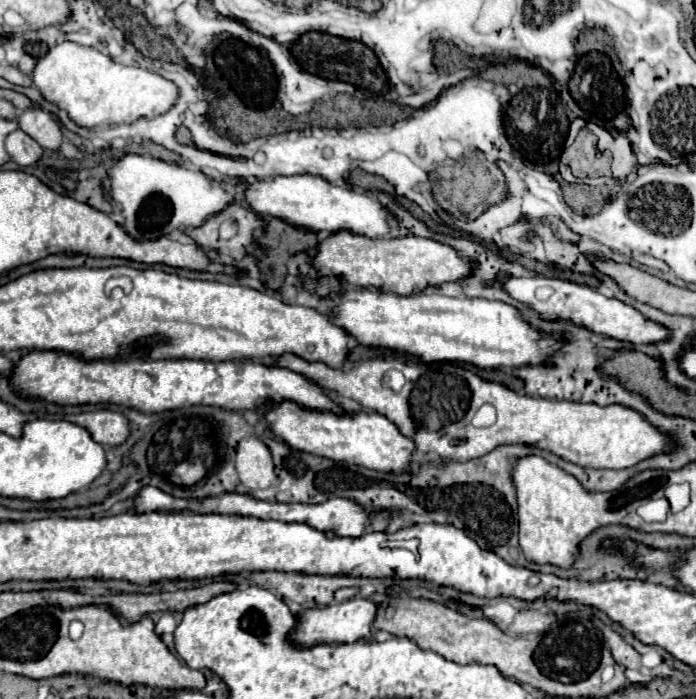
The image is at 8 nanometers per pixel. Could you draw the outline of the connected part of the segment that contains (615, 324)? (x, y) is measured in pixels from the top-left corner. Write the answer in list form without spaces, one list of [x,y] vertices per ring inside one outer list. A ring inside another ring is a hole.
[[[507,276],[503,282],[495,282],[495,284],[497,286],[501,284],[515,300],[525,302],[527,306],[531,306],[535,312],[539,312],[547,320],[555,320],[555,318],[571,320],[575,324],[581,324],[593,330],[595,334],[605,334],[617,340],[629,340],[635,346],[637,344],[657,344],[657,342],[665,342],[671,338],[671,330],[663,328],[663,324],[655,324],[653,320],[647,320],[639,310],[631,308],[629,304],[615,300],[615,298],[607,298],[591,290],[589,286],[581,286],[581,284],[567,282],[567,280],[545,278],[545,276],[535,276],[535,278]]]

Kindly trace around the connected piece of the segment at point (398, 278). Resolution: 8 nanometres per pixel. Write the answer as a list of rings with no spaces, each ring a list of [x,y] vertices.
[[[339,232],[319,242],[319,252],[313,258],[313,268],[319,276],[337,274],[345,282],[357,286],[383,288],[395,294],[409,296],[427,288],[441,288],[447,282],[461,282],[473,276],[477,262],[459,256],[459,252],[431,238],[399,236],[399,238],[369,238],[351,232]]]

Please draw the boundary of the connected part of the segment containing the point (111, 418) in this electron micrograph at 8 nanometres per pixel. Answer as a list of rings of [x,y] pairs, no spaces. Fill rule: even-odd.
[[[95,410],[95,412],[81,412],[65,416],[69,422],[75,422],[87,428],[95,442],[103,446],[121,446],[129,434],[129,420],[113,410]]]

